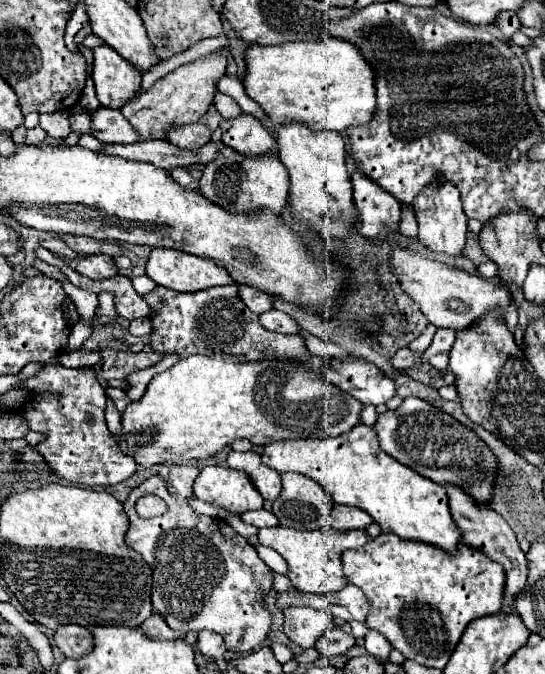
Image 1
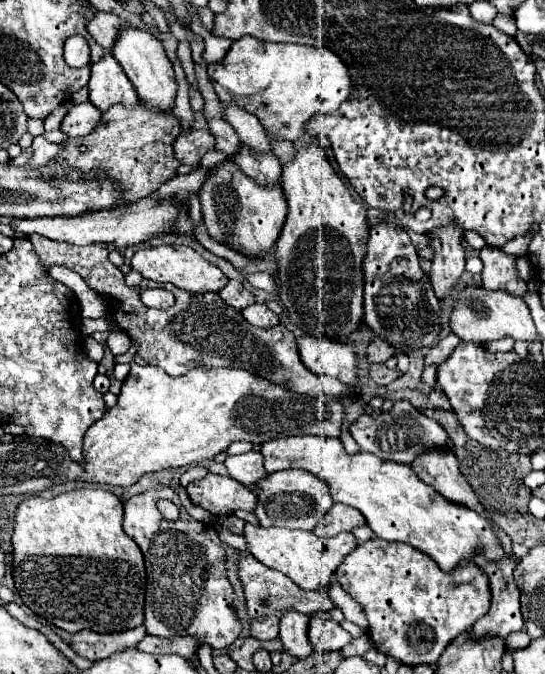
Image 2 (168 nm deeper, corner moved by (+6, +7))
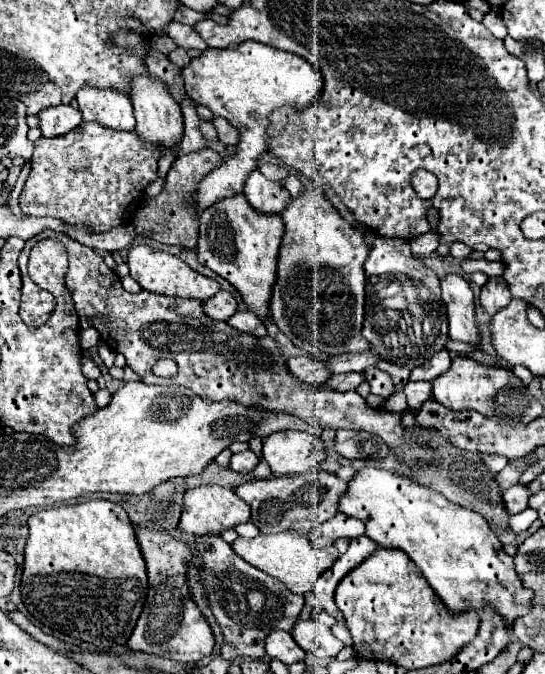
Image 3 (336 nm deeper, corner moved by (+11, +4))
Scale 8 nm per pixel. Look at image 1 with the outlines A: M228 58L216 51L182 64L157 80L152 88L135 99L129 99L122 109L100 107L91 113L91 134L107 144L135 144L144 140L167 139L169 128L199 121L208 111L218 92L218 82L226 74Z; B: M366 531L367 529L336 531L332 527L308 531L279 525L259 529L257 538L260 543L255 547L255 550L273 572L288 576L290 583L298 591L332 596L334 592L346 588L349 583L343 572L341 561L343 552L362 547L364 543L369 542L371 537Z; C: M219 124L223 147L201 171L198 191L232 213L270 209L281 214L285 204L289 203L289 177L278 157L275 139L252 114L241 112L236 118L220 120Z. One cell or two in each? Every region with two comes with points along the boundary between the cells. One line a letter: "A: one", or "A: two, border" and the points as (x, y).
A: two, border (121, 109), (121, 114), (137, 132), (141, 140)
B: two, border (259, 544), (272, 548), (285, 561), (288, 566), (287, 575)
C: two, border (223, 145), (229, 145), (248, 155), (267, 151), (276, 153)

